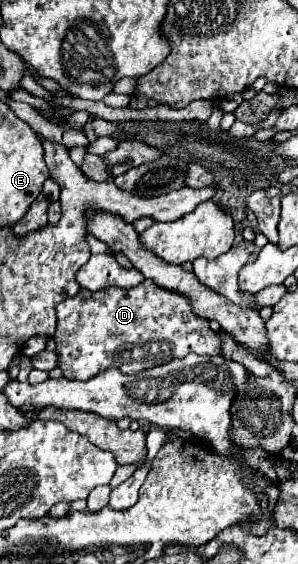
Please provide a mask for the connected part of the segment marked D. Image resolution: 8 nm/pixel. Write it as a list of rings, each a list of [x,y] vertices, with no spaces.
[[[145,279],[141,285],[133,289],[103,289],[99,293],[91,293],[83,289],[77,297],[71,297],[57,305],[57,331],[53,335],[57,343],[57,353],[61,355],[59,367],[63,375],[71,381],[87,381],[107,369],[119,369],[123,373],[139,373],[143,369],[151,369],[155,365],[163,365],[171,359],[183,359],[189,353],[197,355],[221,355],[223,331],[213,331],[209,321],[197,317],[191,309],[191,301],[177,293],[155,285]]]

